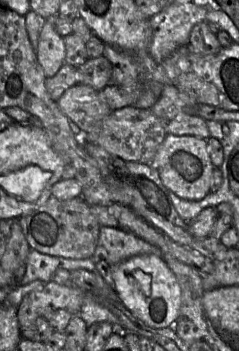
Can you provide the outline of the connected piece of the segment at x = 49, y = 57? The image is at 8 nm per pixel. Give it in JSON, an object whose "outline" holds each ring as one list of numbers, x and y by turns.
{"outline":[[44,19,39,34,36,58,46,77,54,76,65,63,65,43,51,19]]}

